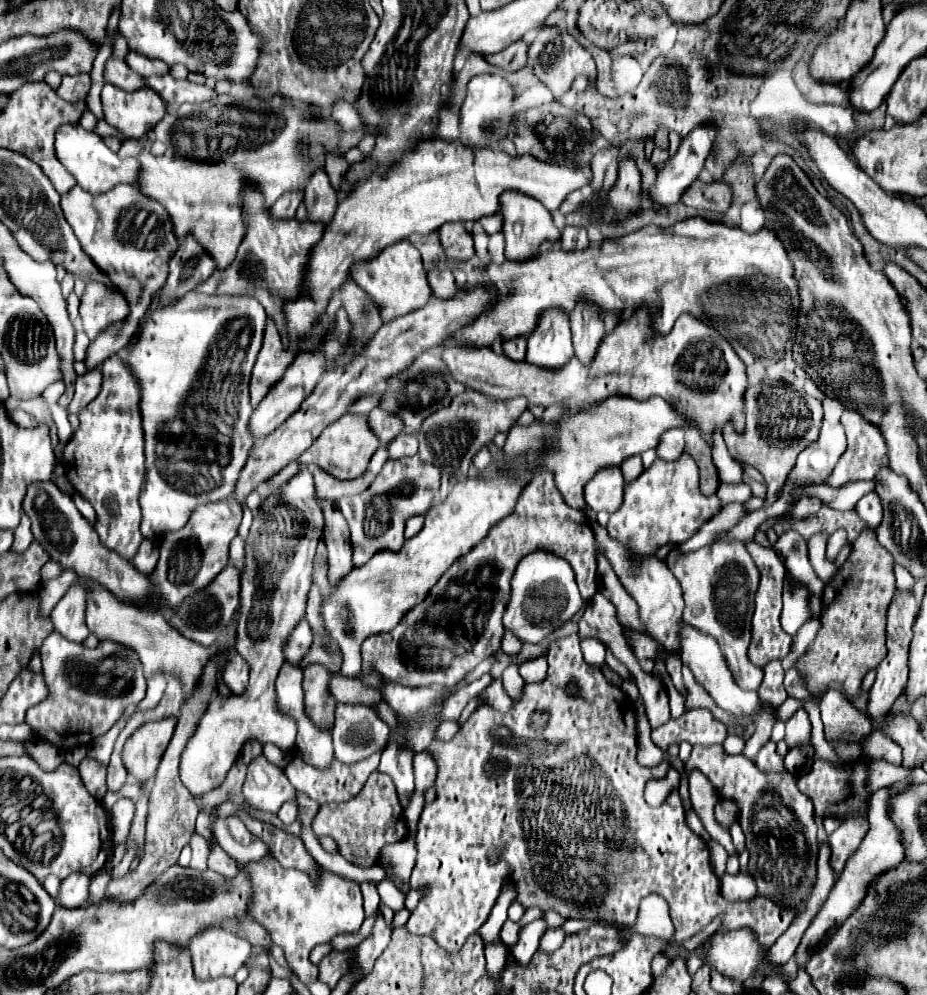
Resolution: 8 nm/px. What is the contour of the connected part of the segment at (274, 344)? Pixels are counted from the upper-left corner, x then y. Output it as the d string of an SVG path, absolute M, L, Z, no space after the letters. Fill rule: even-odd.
M268 320L266 334L264 334L264 344L262 344L262 350L260 350L258 360L254 364L252 380L250 380L250 396L252 396L252 406L254 408L260 404L264 394L268 394L268 390L276 382L280 382L284 370L292 364L294 352L296 350L290 350L290 348L286 350L282 346L276 326L272 324L272 320Z

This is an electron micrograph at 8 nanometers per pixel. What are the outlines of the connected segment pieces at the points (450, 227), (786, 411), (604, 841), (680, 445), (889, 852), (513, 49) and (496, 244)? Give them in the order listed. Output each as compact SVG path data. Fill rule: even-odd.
M446 222L440 226L440 242L450 258L462 258L468 260L474 256L474 242L472 234L464 228L462 222Z
M770 378L762 384L746 390L746 430L744 434L726 436L724 442L728 446L730 456L740 464L750 464L756 468L768 486L766 504L776 502L780 498L780 488L784 486L790 470L796 464L796 456L800 450L808 448L816 442L822 424L822 402L804 394L802 390L776 386Z
M572 634L572 636L564 636L564 638L556 640L556 642L552 642L548 646L548 652L546 652L548 674L546 674L544 686L528 686L522 692L522 698L520 698L520 702L522 702L522 722L520 722L518 714L512 714L512 710L502 714L496 708L492 708L490 704L480 704L470 714L470 718L464 722L464 728L462 728L462 732L466 736L464 742L458 742L458 746L456 746L456 738L450 740L450 742L432 740L432 744L428 746L428 752L434 756L434 762L438 766L438 778L436 778L438 798L424 806L422 816L419 818L418 830L416 830L418 860L416 860L416 866L414 866L412 876L410 876L410 886L414 890L424 890L424 898L420 898L416 910L410 914L410 920L406 924L408 932L410 934L420 934L420 936L430 936L430 938L434 938L434 942L438 946L446 948L448 952L458 952L464 946L464 940L470 934L478 932L478 928L488 920L488 914L492 912L492 906L494 906L494 902L496 902L496 898L498 898L498 894L502 890L504 880L512 878L512 882L516 884L516 892L518 892L516 900L524 908L540 906L542 910L554 910L560 904L560 906L568 906L568 918L610 918L620 928L630 928L636 922L640 900L644 896L648 896L648 894L660 894L668 902L668 906L670 906L670 918L672 918L672 924L676 928L676 942L684 942L684 940L692 938L704 926L708 926L714 918L722 916L722 920L720 920L720 930L722 932L738 930L738 928L748 928L748 930L752 930L756 934L756 940L760 942L760 946L768 950L778 940L778 936L782 936L788 930L788 926L794 922L794 918L800 912L806 910L806 900L800 902L800 906L792 906L792 910L788 910L788 906L780 906L774 898L758 895L754 900L749 901L749 912L746 912L746 910L740 912L736 902L728 902L728 900L724 900L720 896L720 880L712 872L710 856L708 856L708 846L706 846L706 842L700 836L696 836L688 828L686 814L684 814L678 790L672 790L670 804L662 804L660 808L650 808L646 804L646 800L644 800L644 786L646 786L646 782L654 780L654 778L664 778L670 766L666 762L656 766L656 768L646 768L646 766L638 764L638 760L636 760L636 750L638 748L636 748L634 706L628 702L626 694L618 686L606 682L606 678L602 676L598 666L590 666L590 664L584 662L580 646L576 642L580 642L580 638L578 638L578 634ZM570 682L578 684L578 694L576 696L570 696L568 692L564 694L564 690L566 690L566 686ZM508 722L512 722L510 736L508 736L508 732L502 730L502 728L508 728ZM622 850L632 850L632 858L630 856L622 856Z
M676 428L676 430L664 432L656 446L658 458L670 462L670 460L676 460L682 452L684 452L684 430Z
M882 788L878 792L872 794L870 798L870 810L868 810L868 820L870 820L870 830L866 834L866 838L862 840L862 844L858 846L858 850L848 858L840 878L836 880L834 888L830 890L828 900L824 902L822 910L816 914L816 918L812 920L810 928L804 932L802 942L796 950L796 962L798 968L804 968L810 952L816 950L816 946L826 938L826 934L840 926L840 922L844 922L844 918L848 918L848 914L852 914L852 910L856 906L860 906L860 898L864 898L864 890L868 886L868 882L872 882L872 878L876 878L876 874L884 874L884 870L892 870L892 866L898 866L904 858L904 846L900 842L900 832L896 830L896 826L892 826L892 820L888 820L888 806L886 800L890 798L892 792L888 792L888 788Z
M518 40L512 46L504 48L502 52L496 52L496 54L484 56L484 58L490 64L496 64L496 66L500 66L506 72L516 72L516 70L520 70L526 64L526 50L528 50L528 46L522 40Z
M496 213L492 216L498 216L498 222L496 222L496 230L494 232L488 232L486 228L484 230L489 234L488 250L492 257L492 262L496 264L502 264L507 260L504 252L504 243L502 239L502 222L503 218L501 213Z

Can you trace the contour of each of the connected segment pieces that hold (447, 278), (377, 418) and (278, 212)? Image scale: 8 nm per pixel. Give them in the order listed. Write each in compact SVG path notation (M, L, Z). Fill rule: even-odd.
M428 270L426 272L428 276L428 284L432 288L432 294L436 298L452 298L456 294L456 282L454 282L454 276L450 270Z
M374 408L370 414L368 414L368 426L372 426L372 432L376 434L376 438L380 440L380 444L388 444L392 442L392 438L396 438L398 434L404 432L404 426L400 426L400 418L380 410L380 408Z
M288 192L282 198L276 200L276 204L270 208L272 218L294 218L296 208L300 206L304 194L302 192Z

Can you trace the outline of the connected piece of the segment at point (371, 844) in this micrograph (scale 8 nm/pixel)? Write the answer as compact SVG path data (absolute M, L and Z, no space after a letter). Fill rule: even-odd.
M372 772L362 792L348 802L320 806L320 812L314 818L312 826L316 836L330 836L348 862L364 868L376 866L376 862L380 862L380 852L386 844L402 842L408 836L404 810L398 800L396 786L392 778L382 772Z

